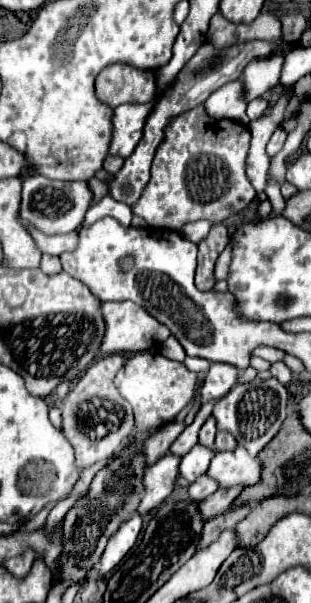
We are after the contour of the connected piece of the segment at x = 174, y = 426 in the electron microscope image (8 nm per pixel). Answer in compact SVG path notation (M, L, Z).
M167 423L163 429L159 429L157 433L149 435L149 439L145 441L145 447L141 449L141 453L145 455L145 463L153 465L157 459L167 455L171 443L177 439L177 435L183 429L185 429L183 423Z

